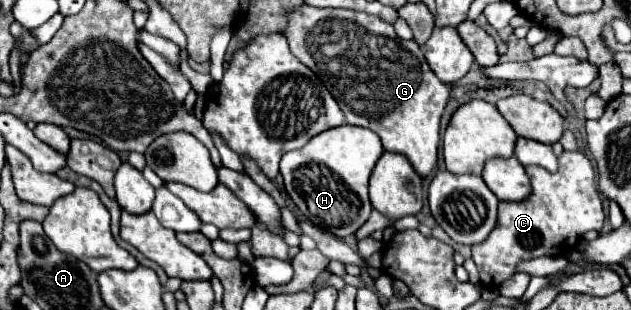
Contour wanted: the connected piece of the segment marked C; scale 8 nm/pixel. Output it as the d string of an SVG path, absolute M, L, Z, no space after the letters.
M564 151L558 157L558 171L550 173L538 165L526 167L532 183L532 193L518 203L502 201L498 205L498 225L486 241L472 245L472 259L480 271L482 285L496 289L502 281L514 275L520 261L542 255L566 257L590 229L600 231L604 225L604 209L596 191L596 173L592 161L580 151Z

